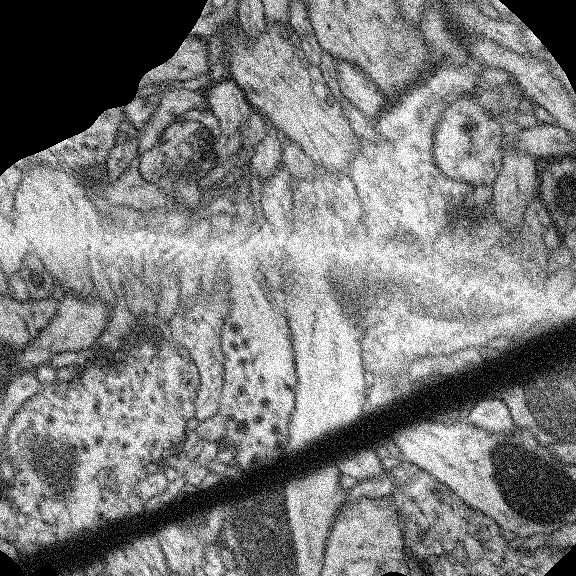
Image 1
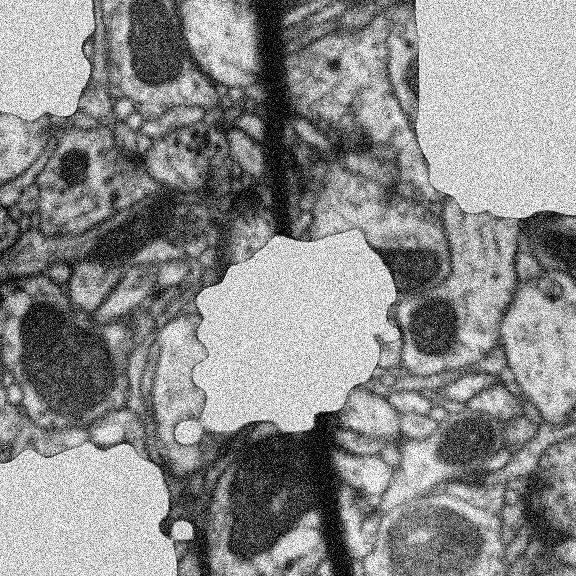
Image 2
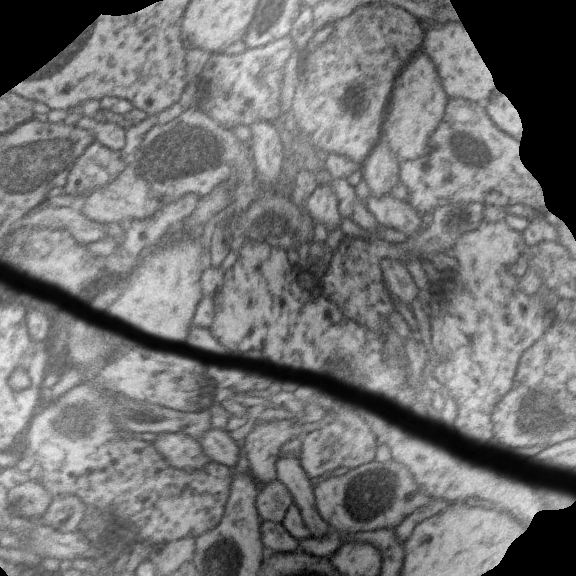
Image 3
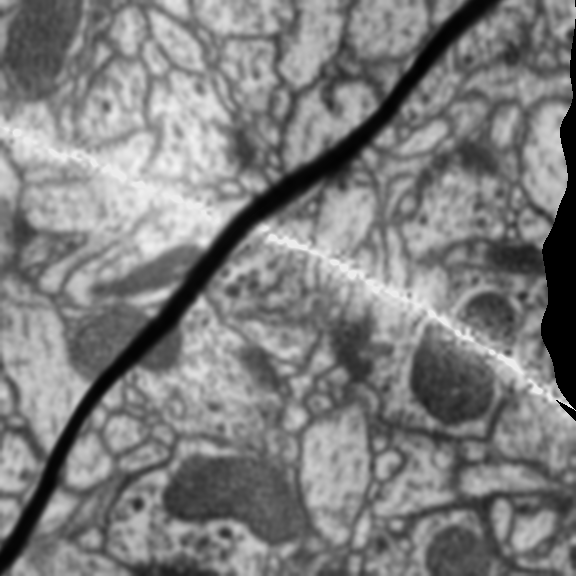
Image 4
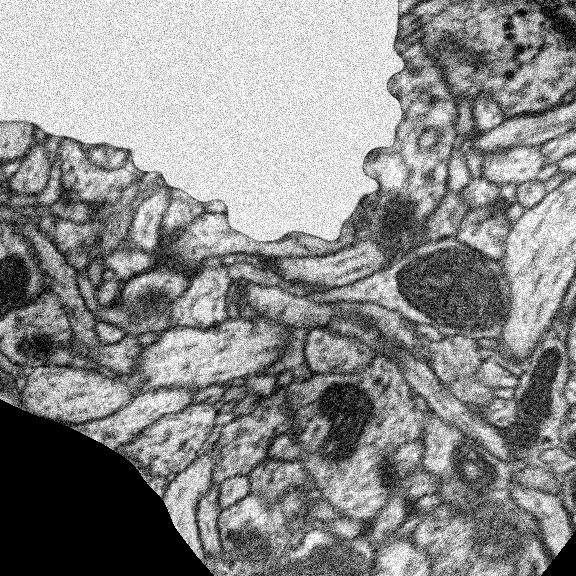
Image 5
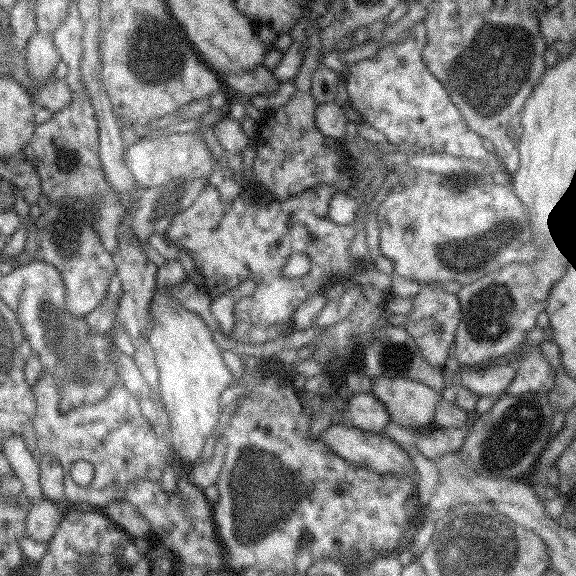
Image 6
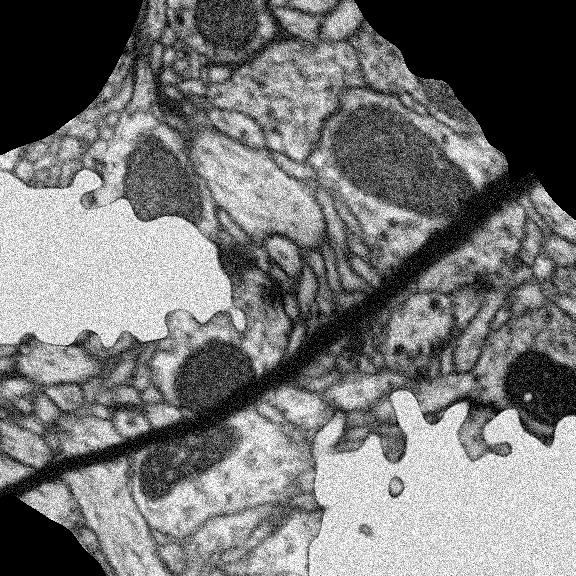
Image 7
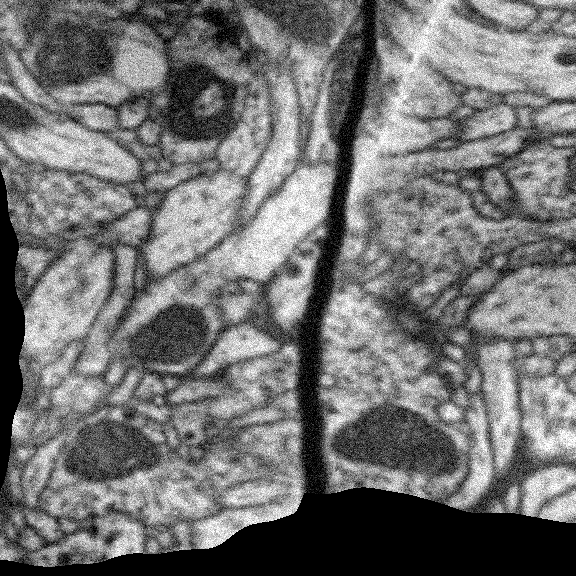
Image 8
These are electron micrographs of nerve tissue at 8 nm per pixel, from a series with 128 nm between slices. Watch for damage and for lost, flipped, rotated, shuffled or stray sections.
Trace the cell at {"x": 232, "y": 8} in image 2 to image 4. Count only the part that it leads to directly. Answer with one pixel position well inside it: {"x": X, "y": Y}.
{"x": 337, "y": 128}

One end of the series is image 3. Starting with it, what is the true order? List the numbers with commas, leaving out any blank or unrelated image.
3, 6, 2, 7, 4, 5, 8, 1

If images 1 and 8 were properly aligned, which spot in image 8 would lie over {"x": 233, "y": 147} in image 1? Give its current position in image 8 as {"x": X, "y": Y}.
{"x": 536, "y": 141}

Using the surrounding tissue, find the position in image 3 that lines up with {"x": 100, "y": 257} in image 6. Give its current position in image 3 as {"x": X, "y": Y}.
{"x": 168, "y": 195}

